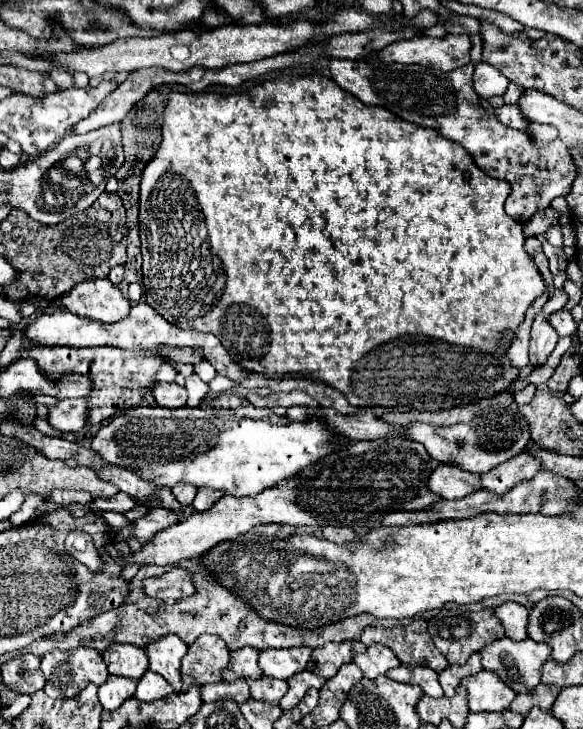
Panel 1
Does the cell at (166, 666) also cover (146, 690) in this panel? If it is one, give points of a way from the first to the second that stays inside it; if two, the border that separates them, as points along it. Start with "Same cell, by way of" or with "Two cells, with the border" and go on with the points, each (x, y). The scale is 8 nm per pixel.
Two cells, with the border (148, 669), (151, 672), (160, 674), (160, 677), (163, 677), (164, 681), (167, 681), (168, 685), (172, 686), (174, 693)

